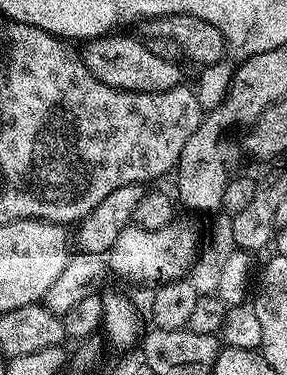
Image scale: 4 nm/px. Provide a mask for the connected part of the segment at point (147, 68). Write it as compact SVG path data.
M115 32L105 38L91 38L85 43L84 57L87 65L101 82L128 92L159 94L183 85L182 66L172 60L164 60L152 53L152 48L138 38L129 38L129 33Z

